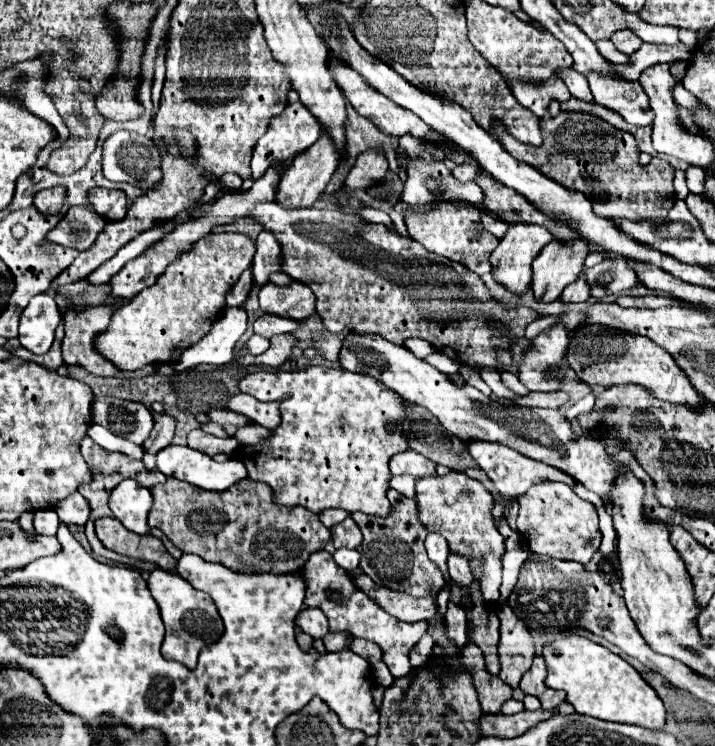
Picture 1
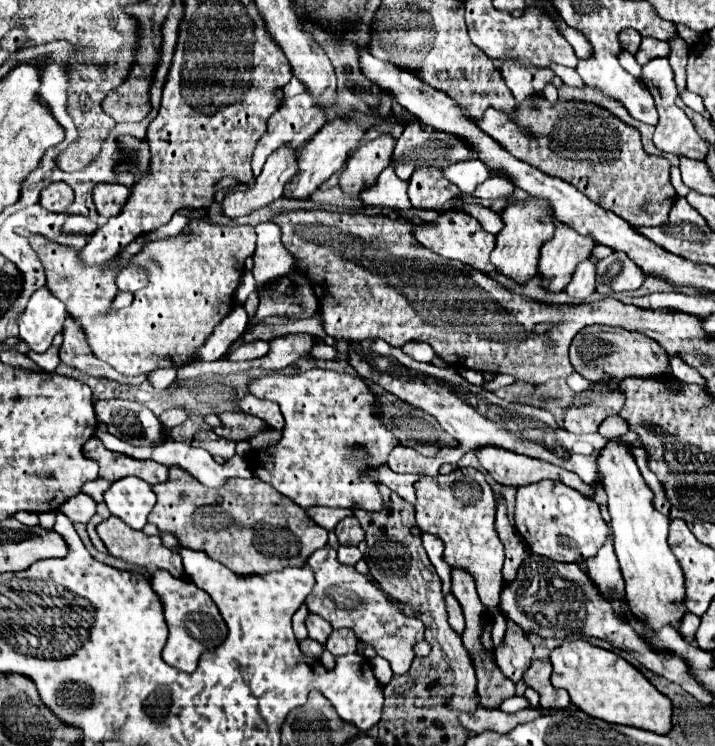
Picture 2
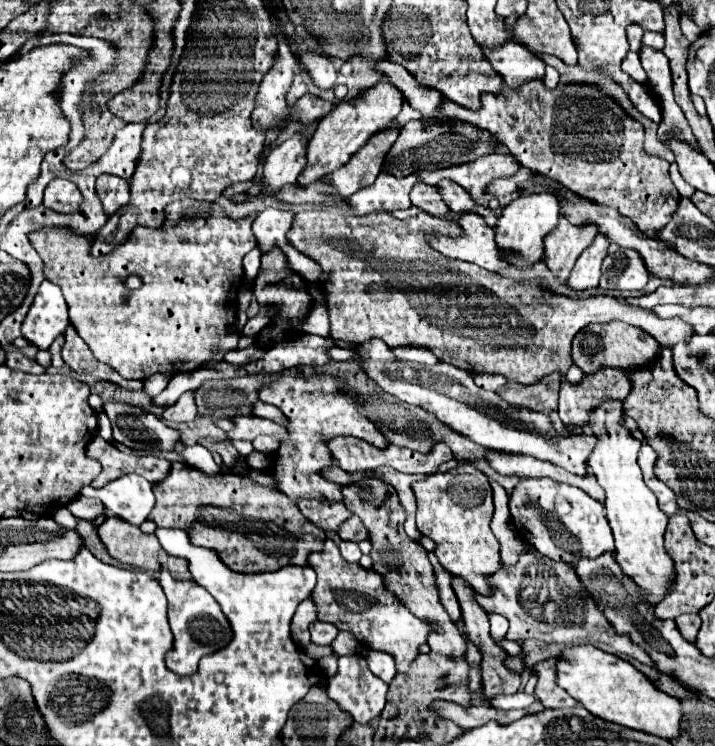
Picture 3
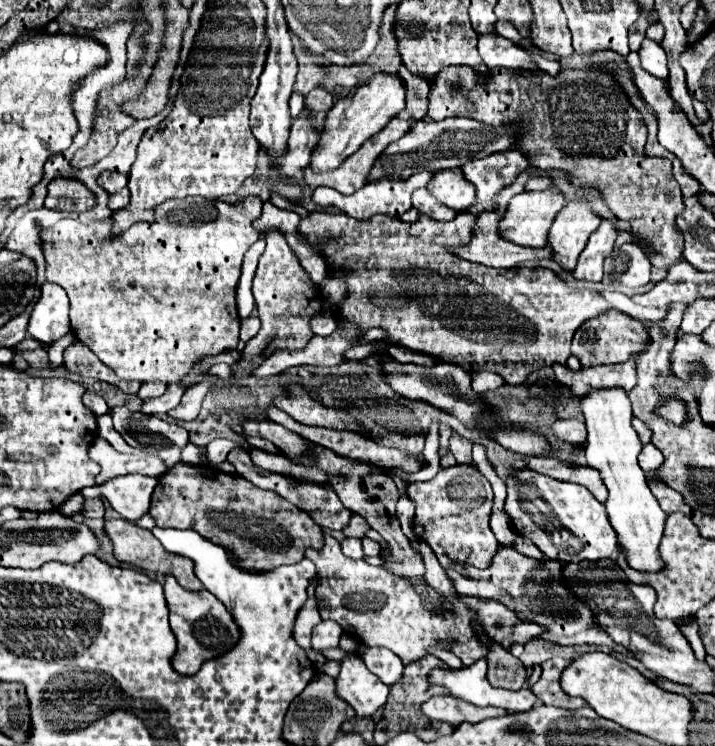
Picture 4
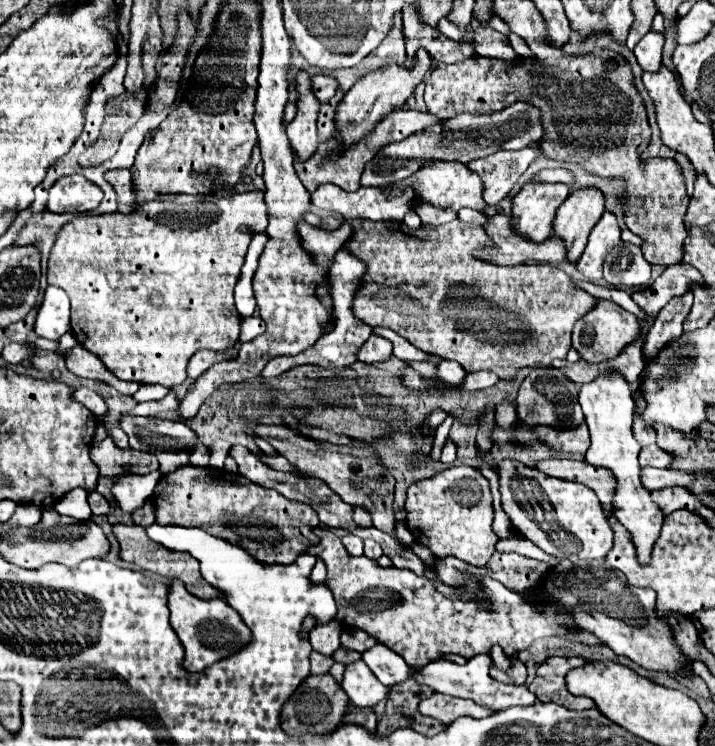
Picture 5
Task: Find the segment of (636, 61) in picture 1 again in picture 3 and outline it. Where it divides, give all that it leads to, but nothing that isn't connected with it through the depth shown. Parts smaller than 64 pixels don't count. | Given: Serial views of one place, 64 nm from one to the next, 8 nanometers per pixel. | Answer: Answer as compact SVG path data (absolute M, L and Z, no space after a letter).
M646 32L642 38L642 44L656 48L656 50L662 50L664 48L664 34L662 32Z

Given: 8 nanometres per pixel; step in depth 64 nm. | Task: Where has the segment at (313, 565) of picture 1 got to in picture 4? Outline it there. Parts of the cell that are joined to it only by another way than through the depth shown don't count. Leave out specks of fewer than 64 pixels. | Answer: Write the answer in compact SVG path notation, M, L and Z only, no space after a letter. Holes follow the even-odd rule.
M332 536L324 538L322 550L308 550L310 558L320 574L320 584L316 596L322 598L328 606L320 608L322 620L334 620L350 636L356 636L366 646L384 646L402 658L404 664L416 662L428 656L428 648L442 648L454 652L464 666L486 656L490 650L488 644L480 640L480 634L474 630L474 624L482 626L488 640L504 646L506 650L512 644L526 644L532 638L538 638L544 628L532 620L522 620L514 610L500 604L500 600L482 600L476 596L456 596L454 610L444 608L444 596L434 588L426 588L426 594L418 594L406 578L400 578L384 568L370 566L364 558L348 560L342 554L340 542ZM428 604L434 604L438 610L430 610Z

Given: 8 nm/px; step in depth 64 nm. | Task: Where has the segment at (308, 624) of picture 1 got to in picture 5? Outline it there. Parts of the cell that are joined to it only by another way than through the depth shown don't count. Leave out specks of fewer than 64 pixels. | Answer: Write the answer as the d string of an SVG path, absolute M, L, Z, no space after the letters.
M336 620L330 624L324 624L324 626L312 628L308 634L312 648L316 652L320 652L322 656L332 656L340 648L340 640L338 640L340 630L342 630L342 624Z

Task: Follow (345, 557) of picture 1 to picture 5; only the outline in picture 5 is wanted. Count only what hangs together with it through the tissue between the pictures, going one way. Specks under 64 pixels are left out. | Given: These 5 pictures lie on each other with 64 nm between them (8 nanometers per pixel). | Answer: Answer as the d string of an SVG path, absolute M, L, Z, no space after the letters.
M348 534L348 536L344 536L344 538L342 538L342 544L346 546L346 550L348 550L352 556L360 556L360 554L362 554L364 544L362 544L362 540L360 540L358 536Z

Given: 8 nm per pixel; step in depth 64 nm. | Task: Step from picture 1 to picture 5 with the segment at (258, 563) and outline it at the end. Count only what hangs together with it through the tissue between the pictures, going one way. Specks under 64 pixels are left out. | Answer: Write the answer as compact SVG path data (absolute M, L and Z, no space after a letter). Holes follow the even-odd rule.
M182 466L160 478L152 500L158 524L206 528L212 536L238 544L262 562L290 564L300 552L318 542L318 536L312 534L312 514L306 506L298 512L298 506L294 510L290 500L284 500L276 492L266 492L266 488L244 480L240 474L228 474L216 468ZM302 518L306 518L306 524Z

